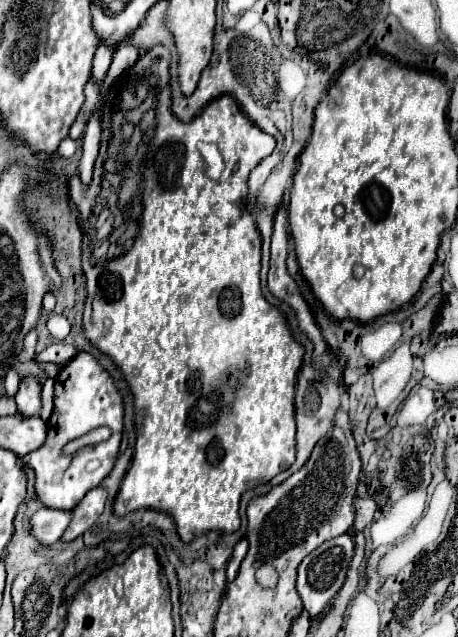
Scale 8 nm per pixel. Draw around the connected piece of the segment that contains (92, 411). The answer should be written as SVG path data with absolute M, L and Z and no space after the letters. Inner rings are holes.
M78 353L56 377L54 391L54 411L52 425L48 419L48 437L44 445L24 457L24 463L30 465L36 473L36 495L38 501L48 509L72 511L80 499L94 487L102 483L102 479L112 471L114 461L118 457L120 441L122 441L122 399L116 391L110 375L100 367L100 363L90 353ZM108 425L112 429L112 437L106 443L88 445L78 449L72 457L62 457L62 449L68 441L82 437L84 433Z

